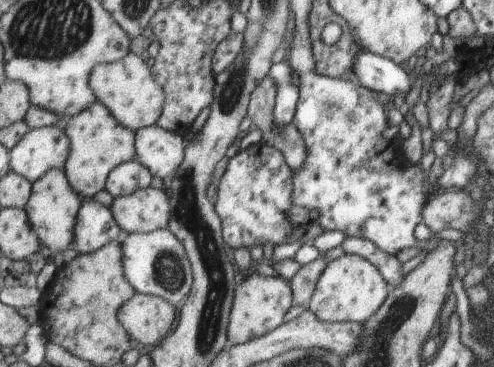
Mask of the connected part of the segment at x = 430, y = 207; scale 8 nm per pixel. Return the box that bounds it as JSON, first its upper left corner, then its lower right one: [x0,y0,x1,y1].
[422,187,478,233]

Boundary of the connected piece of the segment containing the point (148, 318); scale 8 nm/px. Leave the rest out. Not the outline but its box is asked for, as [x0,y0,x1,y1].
[119,293,175,350]

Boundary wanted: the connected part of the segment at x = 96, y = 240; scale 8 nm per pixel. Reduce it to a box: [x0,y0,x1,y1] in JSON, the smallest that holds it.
[73,201,122,254]

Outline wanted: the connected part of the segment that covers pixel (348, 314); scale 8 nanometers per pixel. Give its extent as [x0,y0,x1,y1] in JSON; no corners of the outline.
[306,253,387,323]

